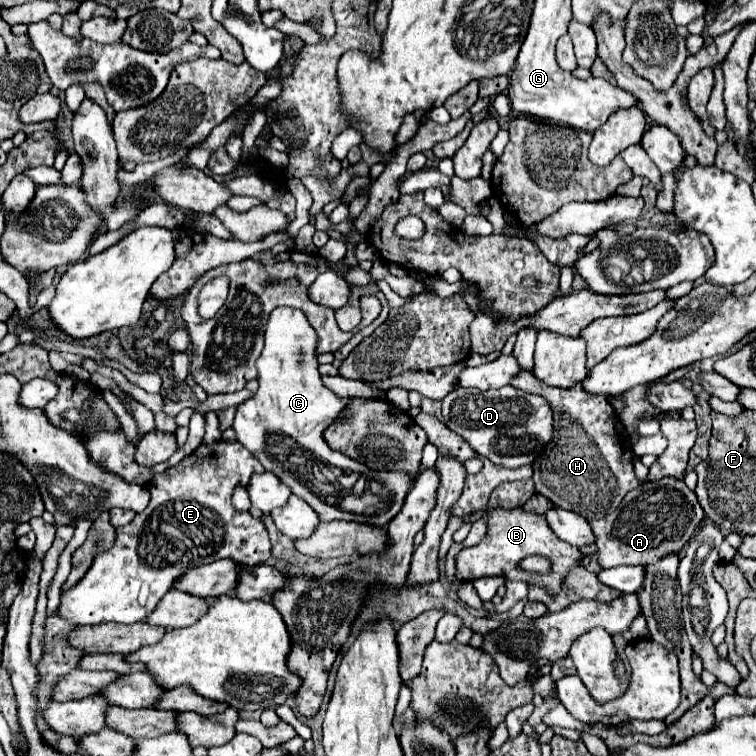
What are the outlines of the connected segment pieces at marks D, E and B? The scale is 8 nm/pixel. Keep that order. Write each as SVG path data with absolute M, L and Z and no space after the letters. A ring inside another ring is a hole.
M512 386L484 392L478 388L454 390L442 400L442 416L444 424L462 436L474 452L506 468L532 464L552 438L550 404L542 396L532 396Z
M218 440L214 444L200 444L190 456L186 456L184 460L180 460L176 466L168 468L166 472L162 474L156 474L150 478L150 484L148 484L148 492L150 492L150 504L144 512L136 514L134 520L122 528L116 530L116 542L110 550L106 552L98 552L92 560L92 566L88 568L86 576L74 584L70 590L66 590L62 596L60 596L60 606L56 610L56 616L62 616L64 620L70 620L70 624L76 624L76 626L96 626L96 624L102 624L102 622L120 622L120 624L134 624L134 622L144 622L146 616L156 608L156 604L160 602L160 598L172 588L172 584L190 568L194 566L200 566L200 564L210 564L210 562L216 562L216 560L222 560L222 558L230 558L234 560L236 564L262 564L270 558L270 538L268 538L268 532L266 532L266 526L262 524L260 518L254 518L250 512L238 512L234 506L232 506L232 494L236 490L236 486L244 486L248 488L248 482L250 482L250 476L252 474L258 474L258 472L264 472L262 464L258 464L258 460L252 456L250 450L246 450L240 442L226 442L226 440Z
M482 508L478 512L470 512L466 514L462 520L464 522L476 522L480 518L488 520L488 532L484 536L484 540L474 546L474 548L464 548L456 554L456 580L458 582L472 582L476 578L484 578L484 576L502 576L502 578L510 578L510 580L522 580L528 584L542 584L544 588L548 588L552 594L560 592L562 588L562 578L564 574L574 568L580 566L580 550L562 542L558 536L554 536L552 528L546 524L544 516L536 514L536 512L526 512L524 508L512 508L512 510L504 510L504 508ZM526 556L544 556L550 560L550 570L546 574L538 574L538 572L526 572L520 568L520 560L524 560Z

